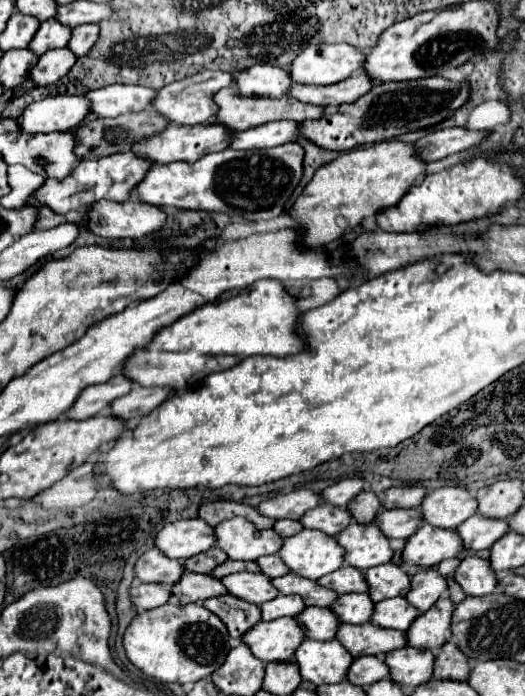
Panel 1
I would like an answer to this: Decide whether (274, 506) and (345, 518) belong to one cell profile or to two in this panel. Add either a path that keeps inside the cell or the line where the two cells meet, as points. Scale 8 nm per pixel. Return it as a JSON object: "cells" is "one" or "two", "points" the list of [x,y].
{"cells":"two","points":[[301,520],[301,517],[303,517],[303,515],[307,513],[307,511],[315,509],[317,505],[321,505],[321,503],[324,502]]}

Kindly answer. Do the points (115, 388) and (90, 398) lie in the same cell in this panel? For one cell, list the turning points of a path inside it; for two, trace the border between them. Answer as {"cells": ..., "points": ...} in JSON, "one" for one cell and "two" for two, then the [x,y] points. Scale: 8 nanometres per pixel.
{"cells":"one","points":[[103,395]]}

